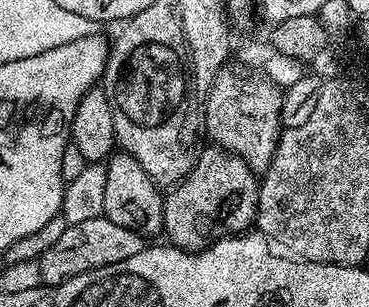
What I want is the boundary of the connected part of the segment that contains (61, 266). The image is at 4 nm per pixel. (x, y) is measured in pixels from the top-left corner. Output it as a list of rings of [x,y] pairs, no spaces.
[[[104,214],[87,218],[87,222],[75,222],[63,230],[59,242],[51,246],[40,258],[41,278],[46,285],[62,284],[84,272],[90,272],[115,262],[124,262],[126,258],[135,258],[147,247],[146,237],[127,226],[115,226]]]

